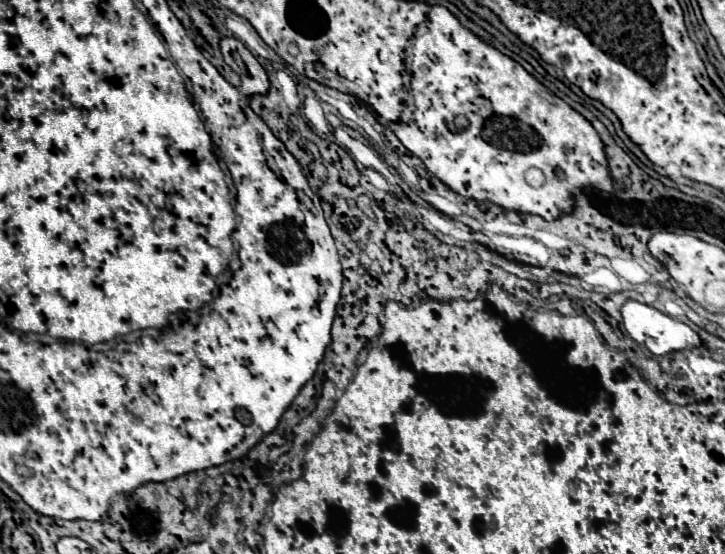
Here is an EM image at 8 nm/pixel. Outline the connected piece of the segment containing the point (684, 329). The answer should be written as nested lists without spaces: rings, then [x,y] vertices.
[[[628,300],[622,306],[622,316],[624,316],[624,326],[626,326],[626,332],[630,334],[630,338],[636,340],[640,346],[648,348],[654,356],[664,356],[664,354],[670,354],[670,352],[686,350],[686,348],[702,348],[704,346],[700,336],[690,326],[686,326],[680,320],[674,320],[674,318],[662,314],[660,310],[648,306],[648,304],[640,304],[636,300]]]

